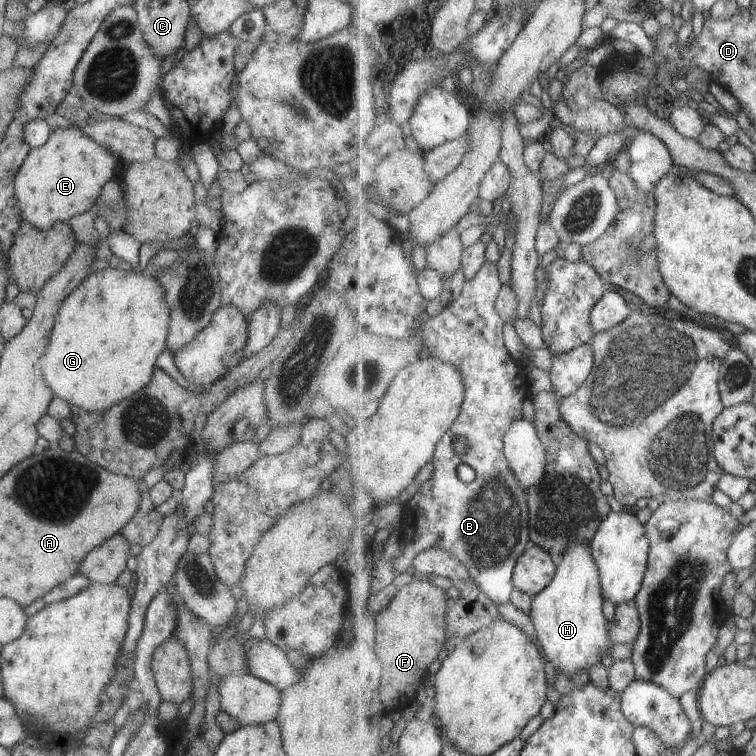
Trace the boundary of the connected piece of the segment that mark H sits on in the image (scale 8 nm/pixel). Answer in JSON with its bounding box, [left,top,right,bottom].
[530,539,611,678]

